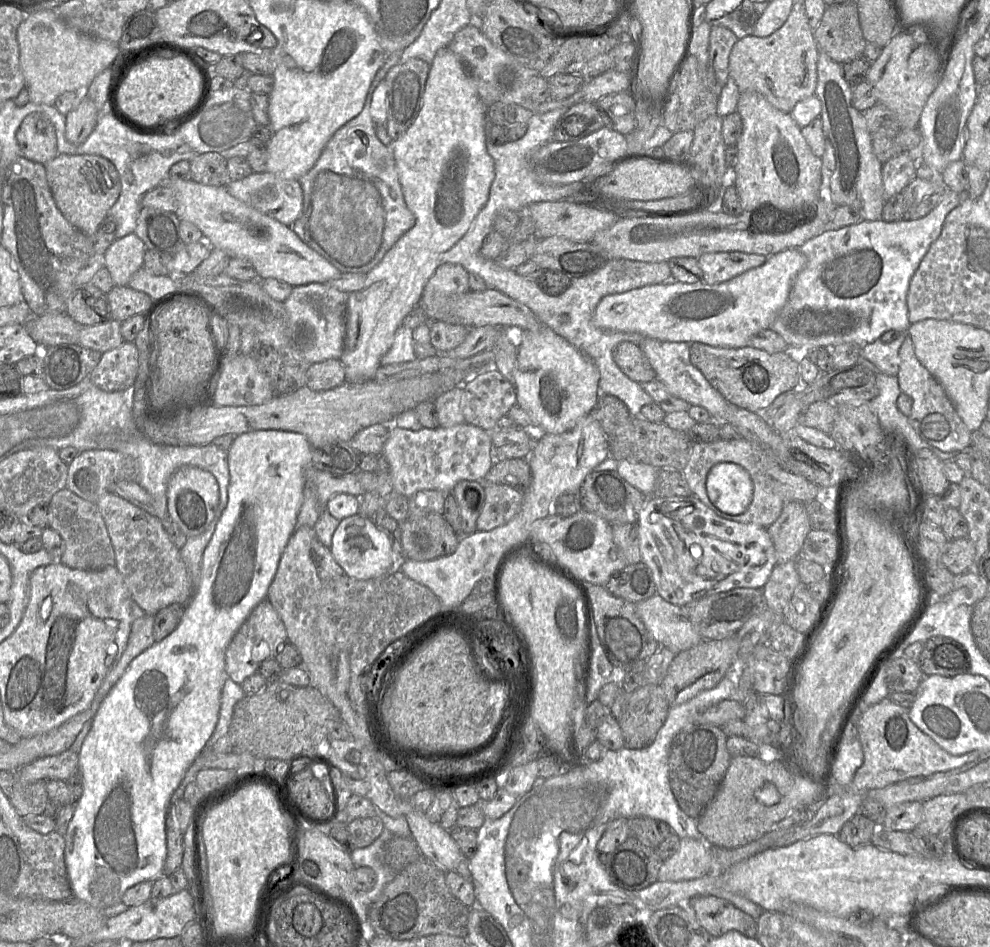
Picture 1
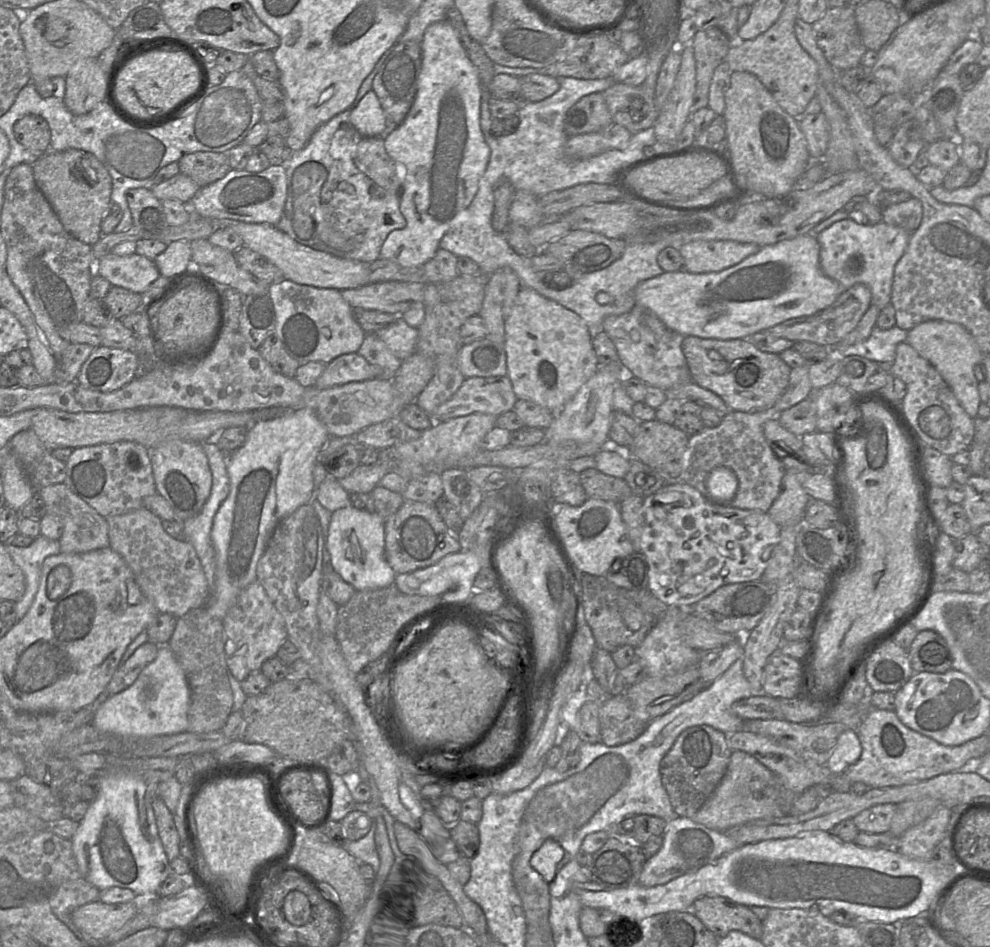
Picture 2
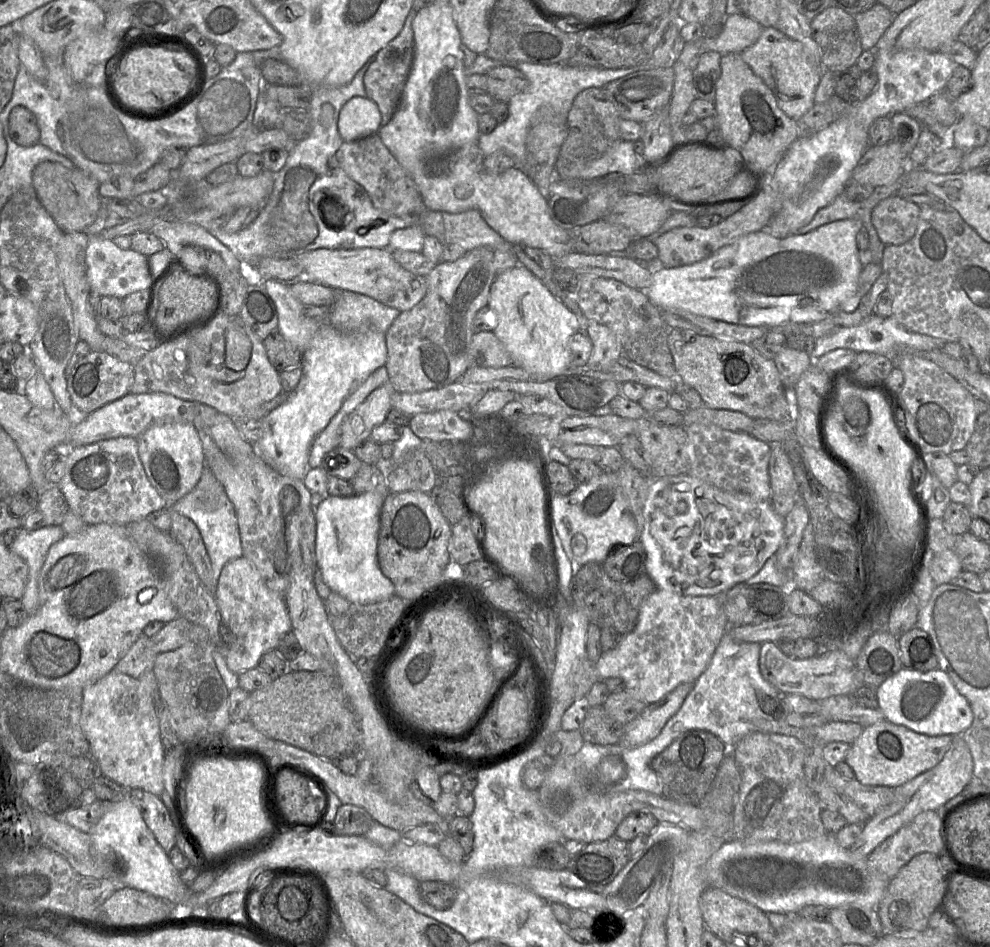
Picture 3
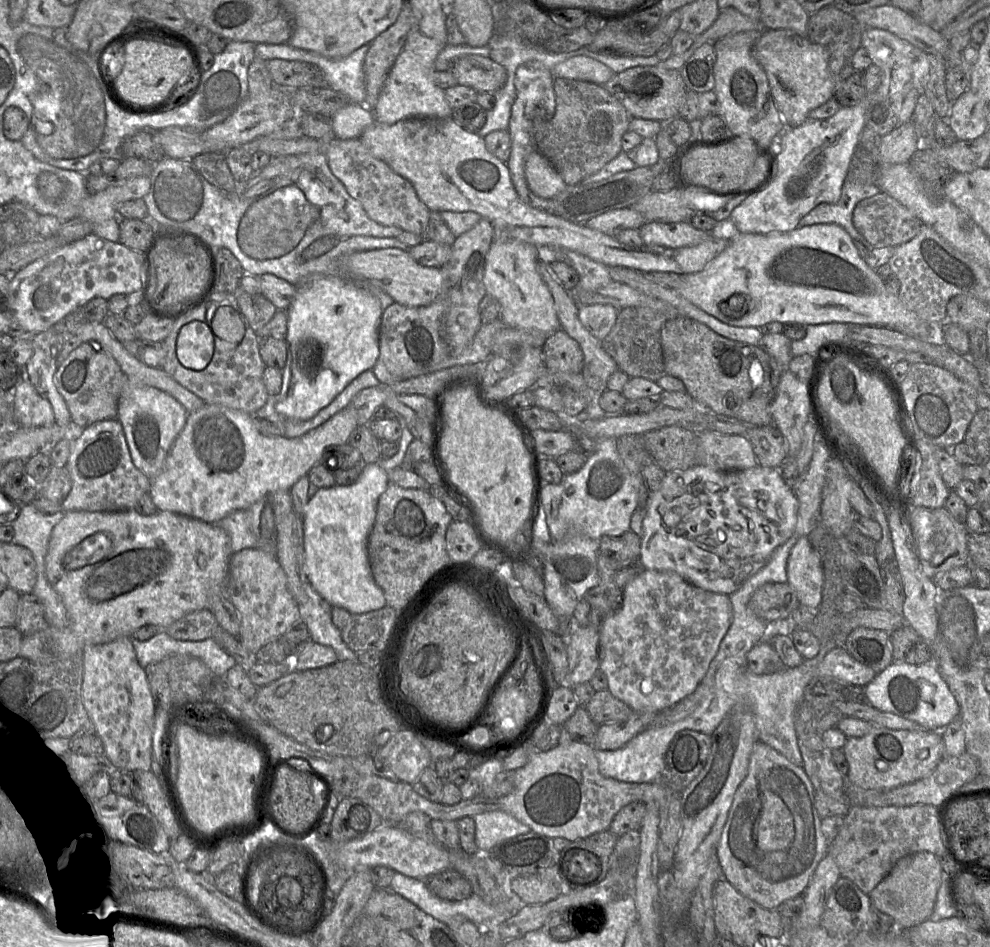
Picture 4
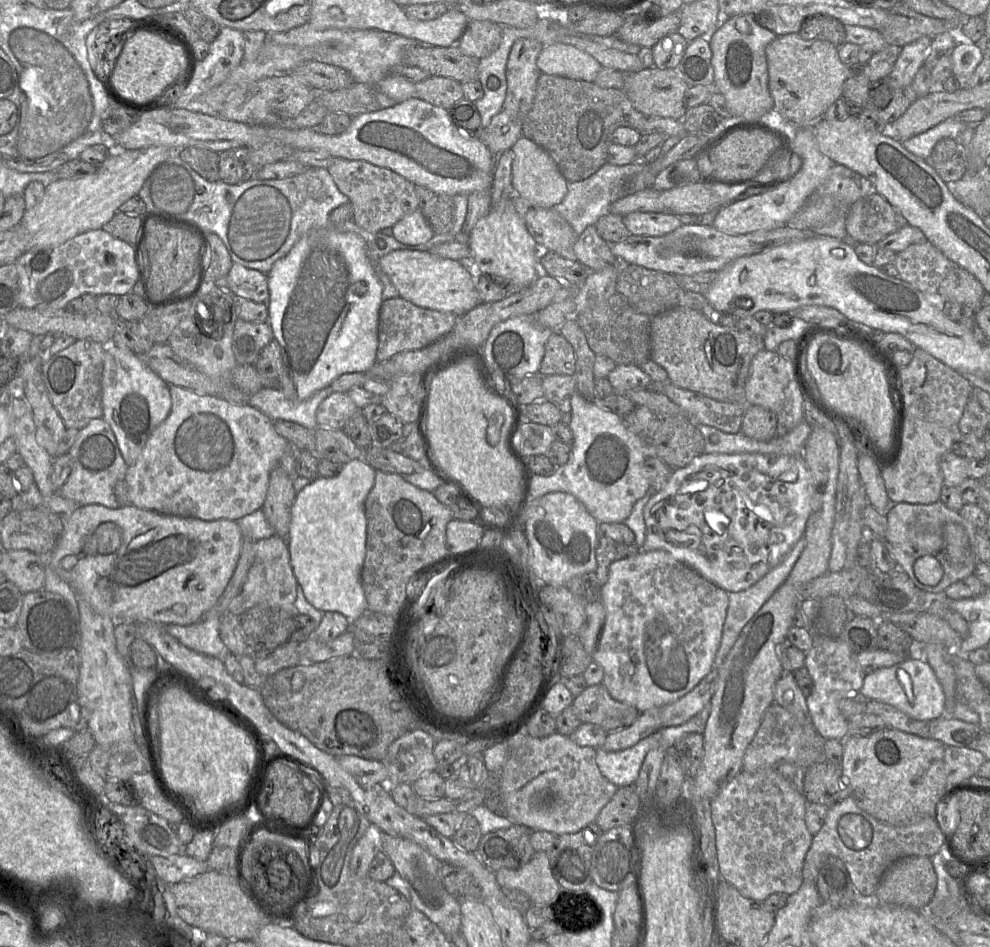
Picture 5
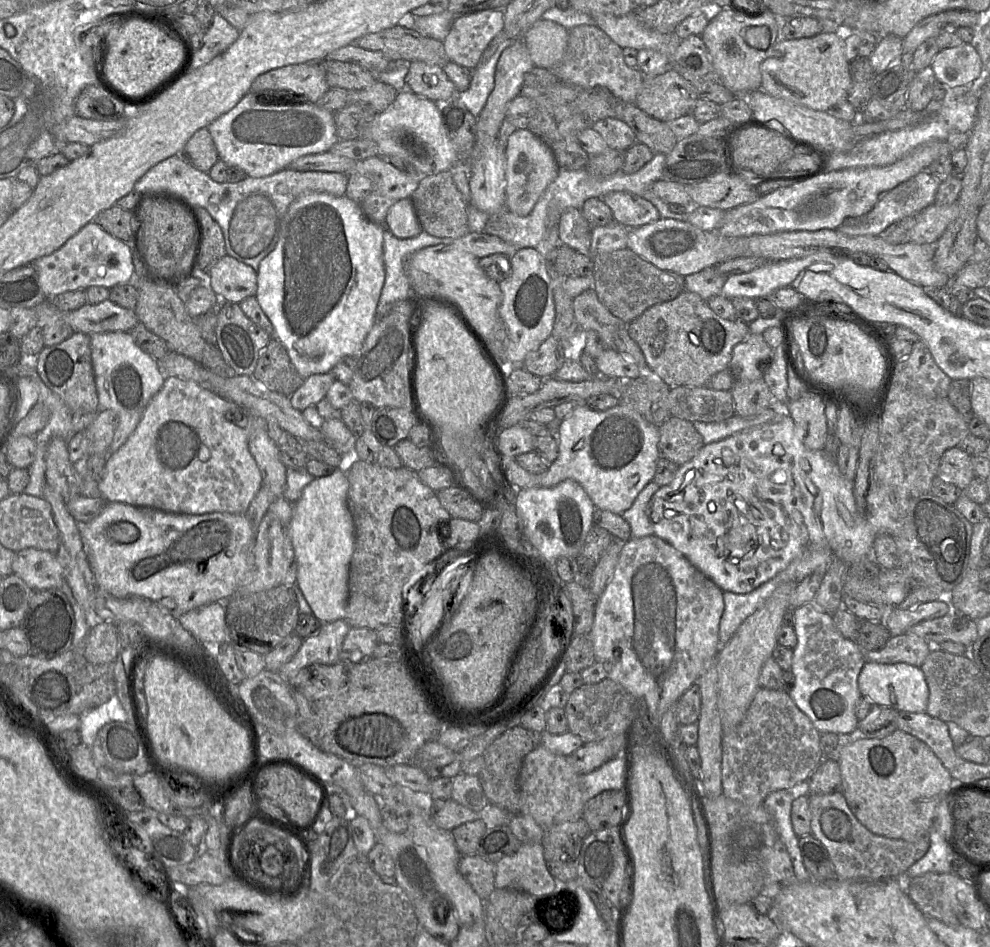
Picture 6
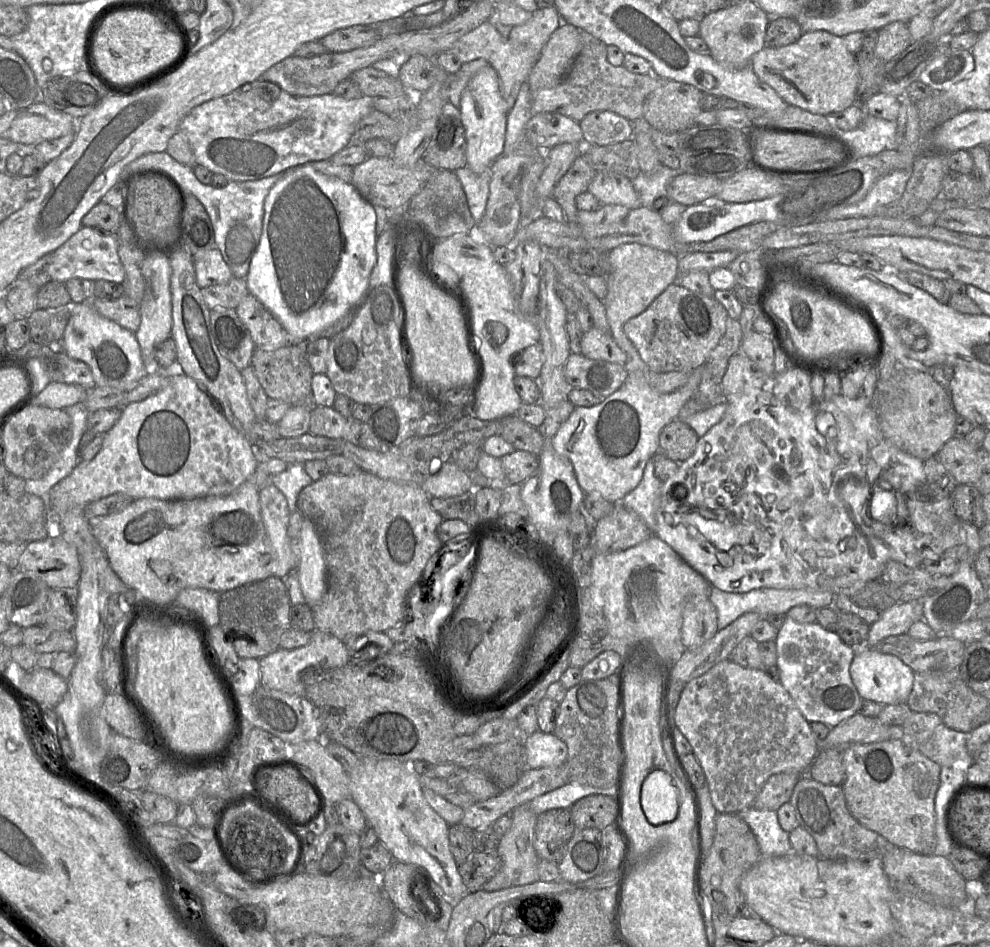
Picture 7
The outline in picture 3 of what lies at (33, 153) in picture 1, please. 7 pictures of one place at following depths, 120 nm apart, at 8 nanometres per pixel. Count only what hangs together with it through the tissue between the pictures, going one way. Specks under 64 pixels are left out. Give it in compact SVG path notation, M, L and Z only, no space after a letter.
M15 106L9 115L9 135L23 147L38 144L40 129L36 116L24 106Z

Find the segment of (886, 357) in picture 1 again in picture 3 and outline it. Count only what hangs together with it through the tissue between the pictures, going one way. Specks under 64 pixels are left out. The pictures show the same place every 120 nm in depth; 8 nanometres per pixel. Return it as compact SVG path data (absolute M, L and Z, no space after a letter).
M872 313L855 326L839 327L830 334L817 338L815 347L809 356L812 358L813 365L813 359L818 359L835 349L844 348L853 350L857 353L871 352L881 354L894 360L897 359L898 355L900 354L900 351L897 349L902 347L916 351L930 351L939 349L944 343L946 342L943 342L940 339L908 331L899 325L893 316L884 318Z

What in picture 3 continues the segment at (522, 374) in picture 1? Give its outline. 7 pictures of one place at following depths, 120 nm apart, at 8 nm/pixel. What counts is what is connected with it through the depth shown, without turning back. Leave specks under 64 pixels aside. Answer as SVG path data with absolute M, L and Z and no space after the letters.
M520 263L495 276L488 306L497 315L497 326L493 331L512 358L512 364L538 376L554 377L571 367L569 338L579 330L576 316L566 308L529 269Z

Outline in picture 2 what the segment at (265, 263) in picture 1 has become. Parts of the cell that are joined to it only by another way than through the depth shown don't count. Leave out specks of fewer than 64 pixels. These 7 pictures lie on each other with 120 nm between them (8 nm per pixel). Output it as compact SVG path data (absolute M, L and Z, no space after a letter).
M209 219L215 230L229 227L238 233L244 247L267 258L278 267L284 279L297 284L329 288L336 290L355 289L369 284L369 263L358 260L336 257L332 254L316 251L297 242L288 234L279 230L276 225L268 223L247 223L230 219Z

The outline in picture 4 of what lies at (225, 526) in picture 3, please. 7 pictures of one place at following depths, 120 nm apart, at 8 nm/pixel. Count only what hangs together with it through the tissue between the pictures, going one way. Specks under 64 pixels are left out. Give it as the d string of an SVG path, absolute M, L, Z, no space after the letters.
M247 510L233 511L223 519L212 524L216 524L226 531L233 554L245 548L258 547L257 538L252 533L248 523Z

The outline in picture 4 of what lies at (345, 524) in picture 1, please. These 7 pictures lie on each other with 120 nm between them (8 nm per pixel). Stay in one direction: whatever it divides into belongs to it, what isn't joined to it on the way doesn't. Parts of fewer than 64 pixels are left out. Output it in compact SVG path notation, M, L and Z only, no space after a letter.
M364 464L353 484L319 488L303 508L304 573L314 591L332 607L341 607L351 615L364 614L386 606L383 591L375 583L368 558L368 537L373 528L378 499L388 486L388 473L378 464Z

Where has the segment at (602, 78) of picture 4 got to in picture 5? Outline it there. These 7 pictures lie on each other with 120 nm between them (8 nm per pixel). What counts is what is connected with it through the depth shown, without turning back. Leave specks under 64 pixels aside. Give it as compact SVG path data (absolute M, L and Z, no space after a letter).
M563 43L544 46L537 58L543 74L594 82L601 64L588 53Z

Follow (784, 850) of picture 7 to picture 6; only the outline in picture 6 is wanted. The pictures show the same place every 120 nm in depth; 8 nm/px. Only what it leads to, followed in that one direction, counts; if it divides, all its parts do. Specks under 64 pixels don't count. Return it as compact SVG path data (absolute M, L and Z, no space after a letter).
M791 789L777 790L765 798L763 806L771 815L780 839L791 857L796 880L807 882L812 880L802 859L799 837L795 834L791 822L791 807L795 799Z

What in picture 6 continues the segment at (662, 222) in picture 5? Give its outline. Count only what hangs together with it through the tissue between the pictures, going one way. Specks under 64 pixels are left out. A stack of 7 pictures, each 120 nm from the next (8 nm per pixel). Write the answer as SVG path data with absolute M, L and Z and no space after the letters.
M610 192L601 200L611 209L615 221L628 229L638 228L661 219L653 204L629 192Z

